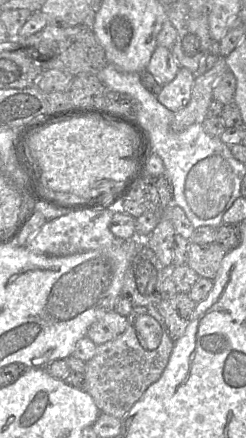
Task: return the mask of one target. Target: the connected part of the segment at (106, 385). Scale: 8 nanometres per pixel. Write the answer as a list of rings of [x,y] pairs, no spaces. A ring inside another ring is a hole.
[[[156,305],[134,307],[127,317],[125,331],[115,339],[97,345],[95,355],[86,362],[84,389],[94,400],[101,413],[122,419],[143,396],[150,385],[161,377],[166,368],[174,341],[169,335],[166,323]]]

